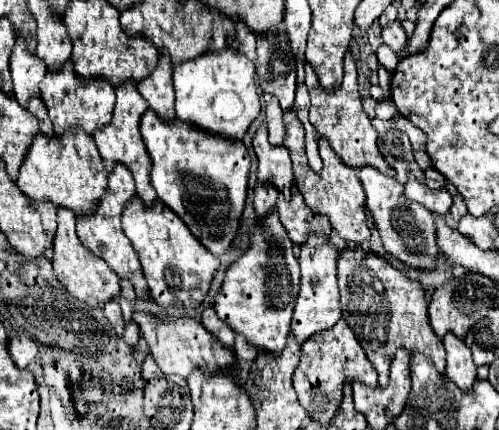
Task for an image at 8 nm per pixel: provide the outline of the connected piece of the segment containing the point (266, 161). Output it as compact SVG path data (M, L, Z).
M261 124L259 132L253 138L253 148L259 160L257 180L273 184L289 202L291 200L291 186L293 186L293 170L291 158L285 146L271 146L267 142L267 128Z

